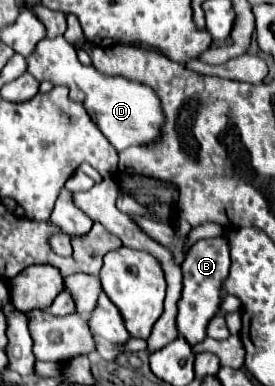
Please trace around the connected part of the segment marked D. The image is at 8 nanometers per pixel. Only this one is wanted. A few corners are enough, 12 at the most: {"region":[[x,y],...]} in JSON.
{"region":[[64,37],[28,57],[38,81],[68,87],[116,151],[162,137],[154,89],[82,65]]}

